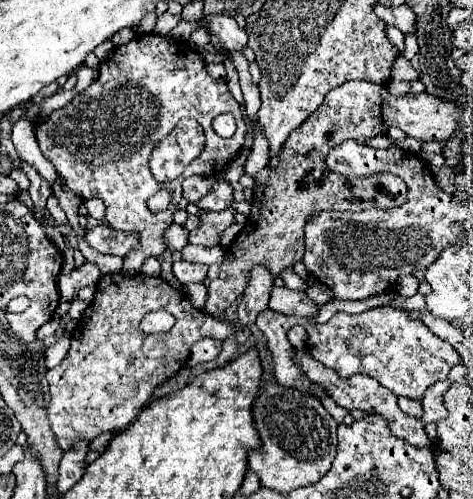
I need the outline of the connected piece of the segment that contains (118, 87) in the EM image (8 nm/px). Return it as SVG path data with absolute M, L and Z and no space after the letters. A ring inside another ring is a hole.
M149 33L145 37L133 39L131 43L125 43L121 47L117 47L113 51L113 55L101 63L99 67L99 77L81 93L75 95L75 99L65 105L59 111L53 111L45 121L39 121L35 125L35 135L37 141L41 145L43 155L55 165L55 169L59 171L59 175L65 179L67 187L81 195L83 199L91 199L91 197L99 197L105 201L107 211L105 211L105 221L121 231L137 231L141 237L139 247L135 247L133 251L129 251L129 255L125 257L125 265L123 265L123 273L139 273L141 263L151 257L151 255L161 255L167 249L167 241L165 241L165 231L169 225L173 225L173 213L179 209L179 201L181 201L181 183L183 179L191 177L191 175L203 175L203 177L219 177L225 173L227 163L233 161L241 147L243 147L243 137L245 137L245 123L241 119L241 109L239 103L235 101L235 97L229 93L227 83L225 81L215 81L207 75L205 69L205 61L199 55L197 49L193 49L189 43L181 43L181 41L167 41L163 35L157 33ZM219 113L233 113L233 117L237 119L237 131L233 137L225 139L219 137L211 123ZM183 117L193 117L195 121L201 123L205 135L207 135L207 143L205 143L205 151L201 153L199 161L193 161L185 173L181 177L177 177L173 183L157 183L153 179L153 173L149 171L149 155L153 153L153 147L169 133L173 131L173 127L183 119ZM161 191L173 191L173 199L171 205L161 211L161 213L151 213L147 209L147 199Z

